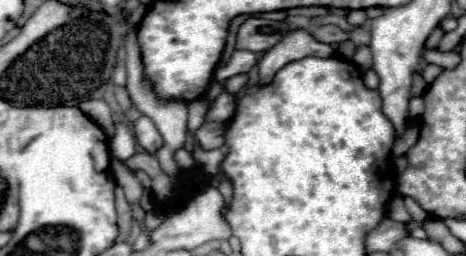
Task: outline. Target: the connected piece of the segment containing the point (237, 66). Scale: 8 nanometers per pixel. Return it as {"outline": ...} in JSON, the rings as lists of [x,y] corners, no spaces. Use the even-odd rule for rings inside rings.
{"outline":[[[234,51],[230,61],[220,67],[216,71],[216,81],[226,81],[228,77],[234,77],[234,75],[240,75],[240,73],[248,73],[250,67],[256,63],[256,55],[250,53],[250,51]]]}

